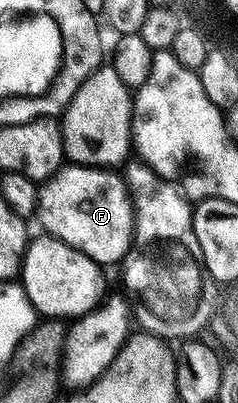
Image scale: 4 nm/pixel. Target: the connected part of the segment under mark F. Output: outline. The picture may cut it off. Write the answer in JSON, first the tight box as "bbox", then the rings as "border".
{"bbox":[36,165,134,264],"border":[[[63,165],[62,169],[41,183],[36,218],[37,221],[42,221],[42,226],[46,229],[43,231],[49,237],[59,238],[64,244],[84,252],[93,262],[99,264],[121,263],[130,251],[130,243],[134,240],[134,204],[129,190],[126,189],[126,179],[121,173],[110,168]]]}

